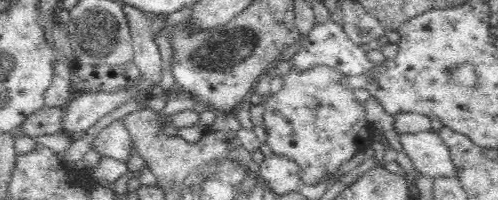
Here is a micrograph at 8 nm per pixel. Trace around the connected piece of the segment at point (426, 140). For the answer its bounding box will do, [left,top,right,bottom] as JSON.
[397,131,454,176]

